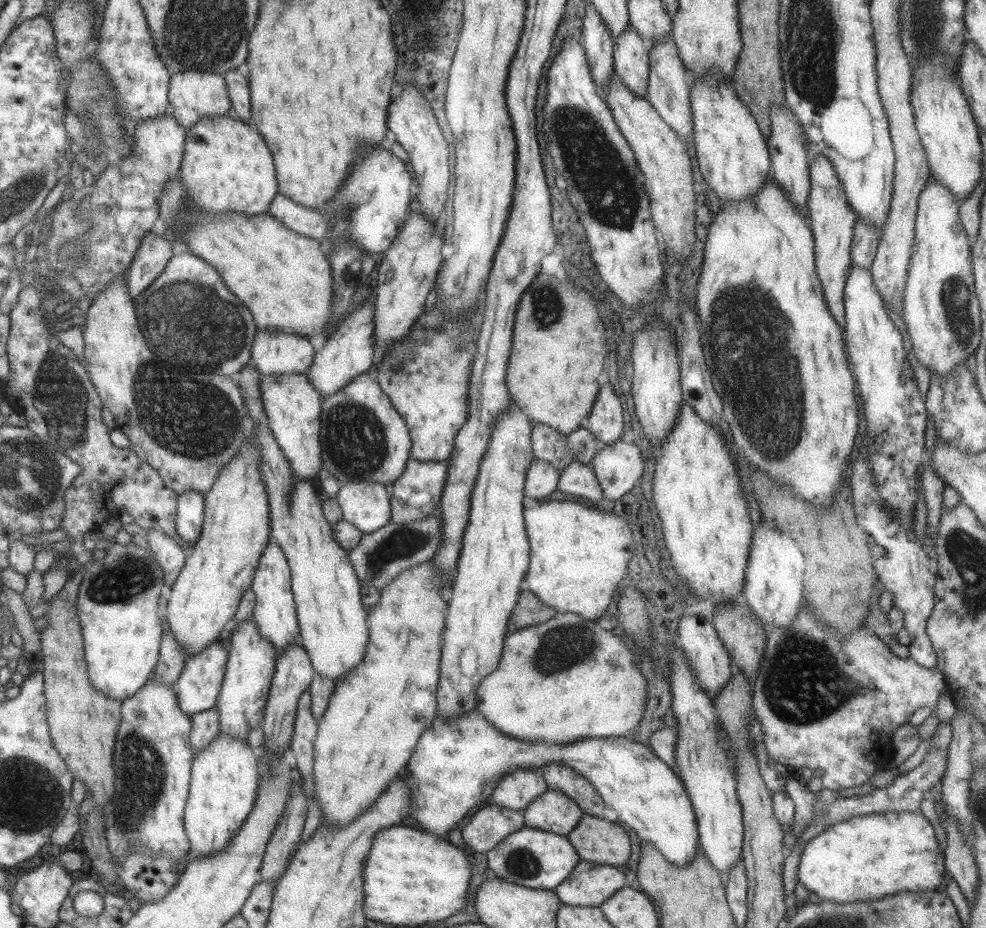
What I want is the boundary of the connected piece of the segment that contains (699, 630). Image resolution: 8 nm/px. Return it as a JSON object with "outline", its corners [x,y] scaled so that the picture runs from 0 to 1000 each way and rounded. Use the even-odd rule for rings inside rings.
{"outline":[[[692,663],[688,669],[686,685],[690,699],[693,700],[699,712],[702,725],[707,730],[710,742],[714,744],[723,754],[729,744],[733,741],[733,736],[737,735],[741,728],[740,718],[743,716],[733,693],[729,690],[725,676],[721,675],[721,671],[713,664]]]}

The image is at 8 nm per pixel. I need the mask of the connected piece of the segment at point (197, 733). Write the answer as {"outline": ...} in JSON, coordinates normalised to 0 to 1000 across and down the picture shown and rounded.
{"outline":[[[216,760],[210,765],[198,768],[193,772],[193,777],[192,806],[198,813],[210,806],[210,802],[214,800],[214,796],[223,789],[220,762]]]}

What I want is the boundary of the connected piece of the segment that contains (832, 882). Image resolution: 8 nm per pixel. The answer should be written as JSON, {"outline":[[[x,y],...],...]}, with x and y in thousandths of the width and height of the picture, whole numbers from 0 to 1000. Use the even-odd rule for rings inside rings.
{"outline":[[[904,873],[900,875],[891,875],[885,877],[879,877],[875,879],[867,879],[860,881],[859,884],[849,886],[842,890],[839,890],[833,899],[826,901],[820,905],[814,917],[811,920],[810,931],[808,933],[807,947],[819,959],[829,963],[831,968],[835,970],[845,970],[845,972],[877,972],[877,970],[891,970],[891,968],[898,968],[902,963],[910,963],[910,961],[930,961],[937,959],[947,959],[952,955],[955,948],[955,942],[957,939],[957,921],[956,917],[950,912],[948,899],[946,898],[946,891],[944,888],[934,878],[933,874],[928,875],[906,875]]]}

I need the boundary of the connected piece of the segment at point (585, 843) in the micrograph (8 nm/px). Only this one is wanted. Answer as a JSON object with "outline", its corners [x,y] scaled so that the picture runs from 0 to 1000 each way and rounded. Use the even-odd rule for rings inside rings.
{"outline":[[[591,876],[574,902],[589,927],[632,933],[638,925],[638,902],[624,886]]]}

